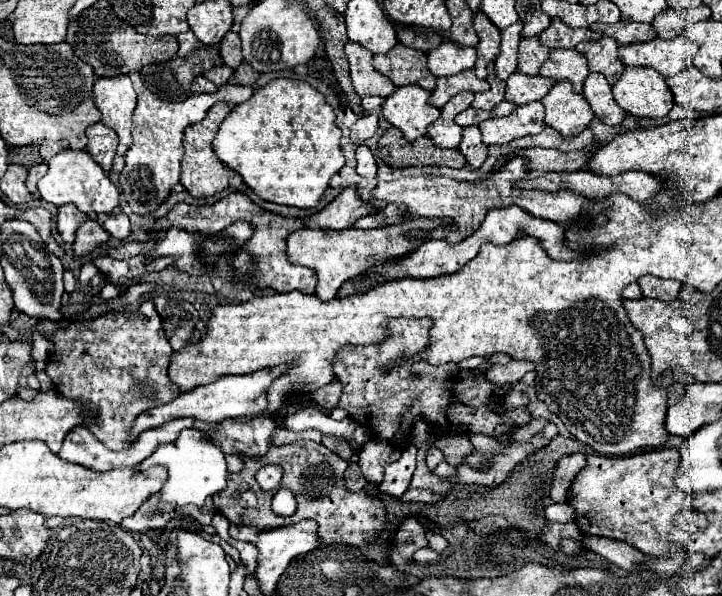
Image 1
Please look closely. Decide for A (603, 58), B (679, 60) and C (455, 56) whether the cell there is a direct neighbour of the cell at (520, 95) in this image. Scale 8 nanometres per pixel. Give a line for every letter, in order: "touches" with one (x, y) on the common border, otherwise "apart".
A: apart
B: apart
C: apart

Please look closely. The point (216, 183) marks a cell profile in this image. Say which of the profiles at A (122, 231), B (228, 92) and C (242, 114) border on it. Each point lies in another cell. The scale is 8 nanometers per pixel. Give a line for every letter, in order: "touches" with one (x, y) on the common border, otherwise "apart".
A: apart
B: touches (193, 124)
C: touches (212, 144)

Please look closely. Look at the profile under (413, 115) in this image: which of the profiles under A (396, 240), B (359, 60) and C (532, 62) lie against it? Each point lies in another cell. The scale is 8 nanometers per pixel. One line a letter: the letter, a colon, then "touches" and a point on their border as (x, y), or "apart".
A: apart
B: touches (391, 93)
C: apart

